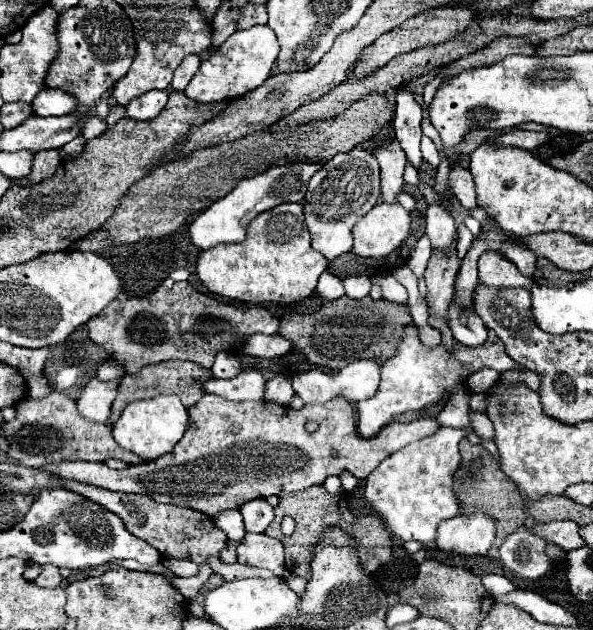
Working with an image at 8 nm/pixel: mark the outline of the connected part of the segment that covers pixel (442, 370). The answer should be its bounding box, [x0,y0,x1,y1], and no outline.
[357,326,525,438]

